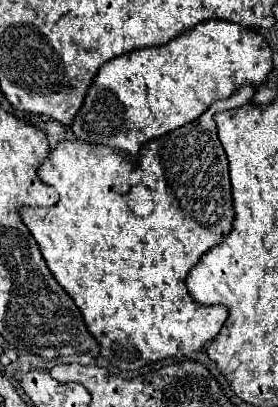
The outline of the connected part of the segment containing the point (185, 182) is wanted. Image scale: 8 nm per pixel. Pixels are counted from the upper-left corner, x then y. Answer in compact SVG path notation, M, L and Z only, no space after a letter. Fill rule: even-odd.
M241 85L231 97L211 103L195 121L143 145L139 165L113 147L89 145L87 141L73 139L61 141L37 169L41 181L57 189L59 201L53 207L23 207L19 209L21 219L35 237L57 283L63 285L83 313L89 331L101 345L103 357L121 371L135 371L149 361L199 351L221 331L229 317L225 305L197 303L187 291L185 277L207 249L223 241L235 217L227 155L217 137L213 115L239 107L239 101L251 103L255 91L257 89L251 89L251 85ZM117 177L129 181L129 191L125 195L117 193L113 187Z

